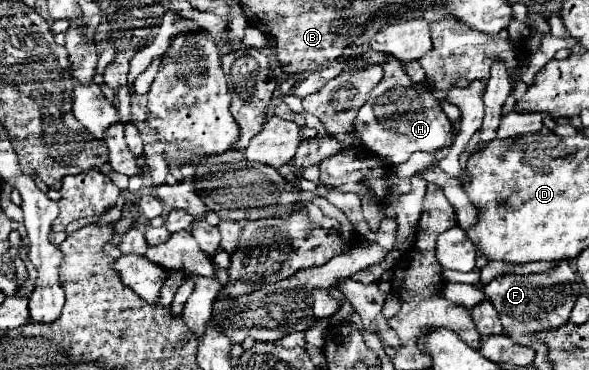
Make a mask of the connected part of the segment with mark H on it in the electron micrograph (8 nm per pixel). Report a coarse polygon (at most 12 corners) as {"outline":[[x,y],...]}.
{"outline":[[387,55],[353,135],[405,163],[449,147],[455,129],[433,93]]}

